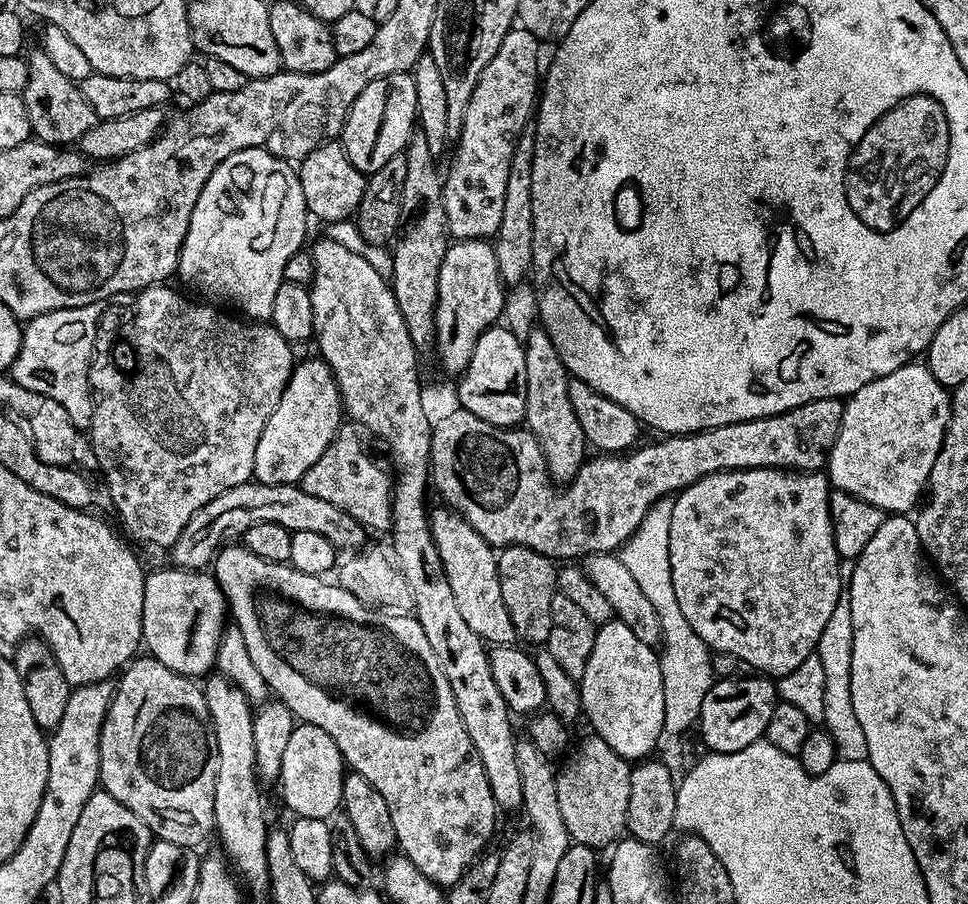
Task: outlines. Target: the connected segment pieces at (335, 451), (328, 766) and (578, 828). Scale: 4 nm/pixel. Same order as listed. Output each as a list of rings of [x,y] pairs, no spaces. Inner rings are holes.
[[[351,422],[341,423],[330,446],[322,450],[322,458],[318,458],[318,462],[314,462],[310,470],[306,470],[299,485],[306,490],[306,494],[314,494],[314,498],[323,498],[325,502],[338,506],[338,510],[344,510],[365,529],[386,532],[391,529],[392,476],[368,454],[359,435],[361,433],[357,425]]]
[[[303,722],[297,723],[294,734],[290,734],[290,738],[286,742],[286,750],[282,754],[282,770],[278,781],[280,792],[284,795],[284,804],[293,812],[291,815],[296,818],[327,821],[328,817],[333,816],[341,807],[340,799],[345,775],[344,756],[338,750],[334,738],[330,738],[330,734],[326,734],[326,730],[322,730],[318,726]]]
[[[592,734],[589,737],[575,750],[566,766],[557,773],[558,805],[571,841],[593,850],[600,850],[602,846],[613,845],[625,831],[632,768],[629,761],[621,758],[600,736]]]

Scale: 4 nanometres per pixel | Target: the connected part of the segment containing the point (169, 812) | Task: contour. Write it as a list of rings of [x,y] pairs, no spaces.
[[[152,655],[142,656],[133,659],[114,684],[112,704],[100,728],[99,787],[118,798],[122,806],[134,810],[156,840],[199,849],[216,826],[214,782],[218,770],[218,746],[204,689],[195,679],[162,666]]]

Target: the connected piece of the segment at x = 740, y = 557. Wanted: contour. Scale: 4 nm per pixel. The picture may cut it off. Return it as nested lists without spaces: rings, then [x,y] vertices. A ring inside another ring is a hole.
[[[739,468],[729,472],[715,472],[703,476],[688,488],[683,489],[672,500],[670,514],[670,578],[674,582],[674,598],[678,598],[678,606],[682,606],[682,614],[686,614],[686,622],[694,626],[694,634],[702,638],[713,653],[725,652],[743,661],[750,662],[757,673],[768,678],[788,676],[796,670],[806,658],[814,655],[816,643],[830,619],[830,614],[838,605],[842,591],[840,579],[840,555],[834,542],[832,515],[830,514],[830,481],[823,471],[797,472],[782,468]]]

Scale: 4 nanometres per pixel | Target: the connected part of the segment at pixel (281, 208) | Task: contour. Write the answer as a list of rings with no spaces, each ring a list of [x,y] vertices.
[[[264,148],[238,150],[238,154],[230,154],[226,162],[217,166],[202,194],[198,194],[194,214],[190,214],[190,226],[182,242],[180,260],[176,263],[178,277],[194,291],[201,292],[196,294],[205,301],[233,304],[237,308],[233,309],[241,317],[253,322],[271,321],[274,294],[278,294],[278,286],[285,281],[284,271],[286,262],[290,262],[290,254],[305,247],[308,220],[310,213],[302,198],[297,169],[289,161],[279,160]]]

